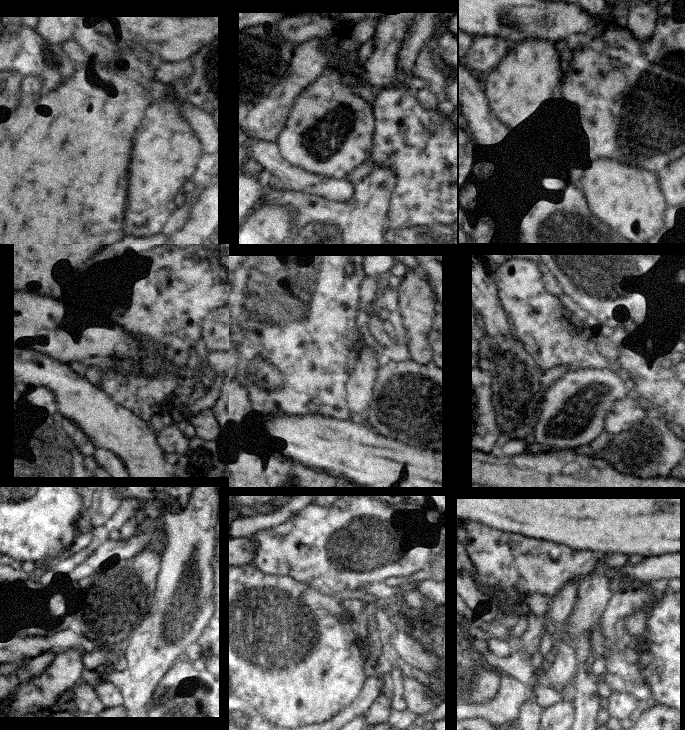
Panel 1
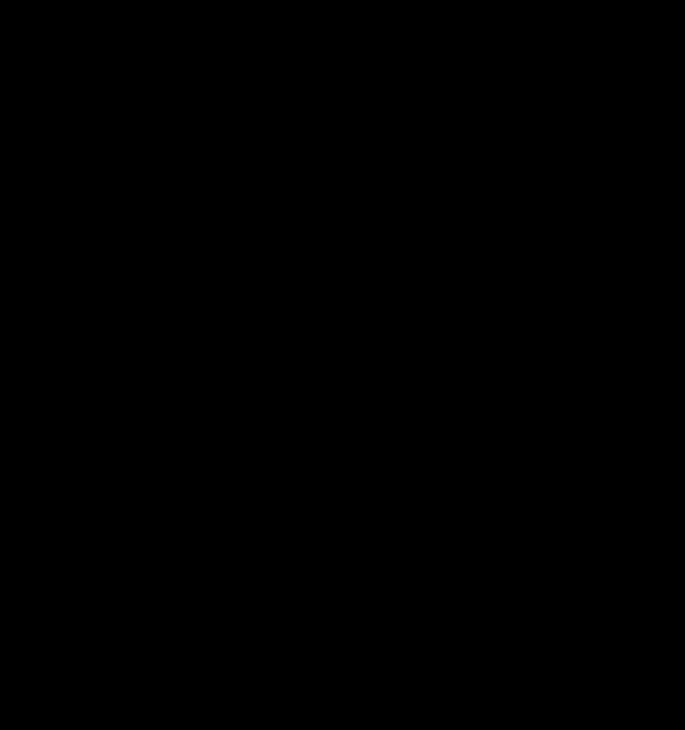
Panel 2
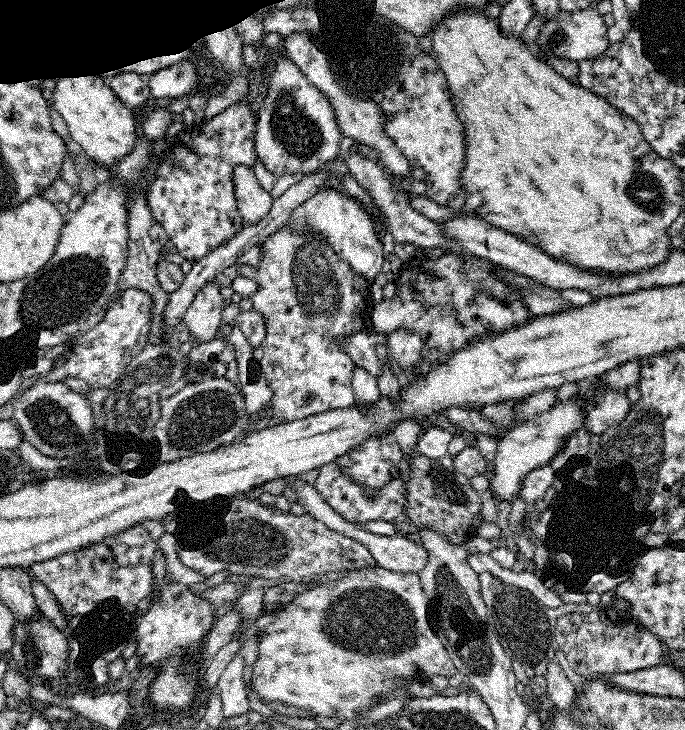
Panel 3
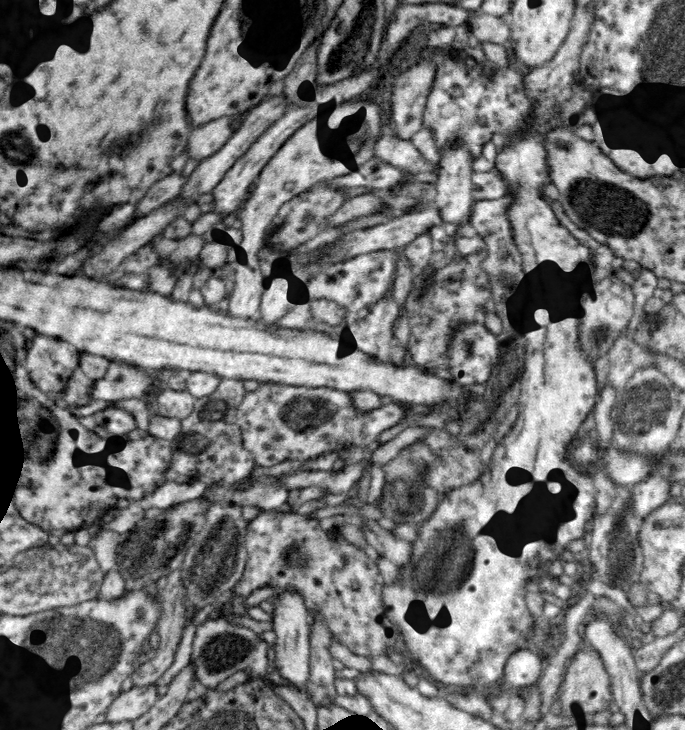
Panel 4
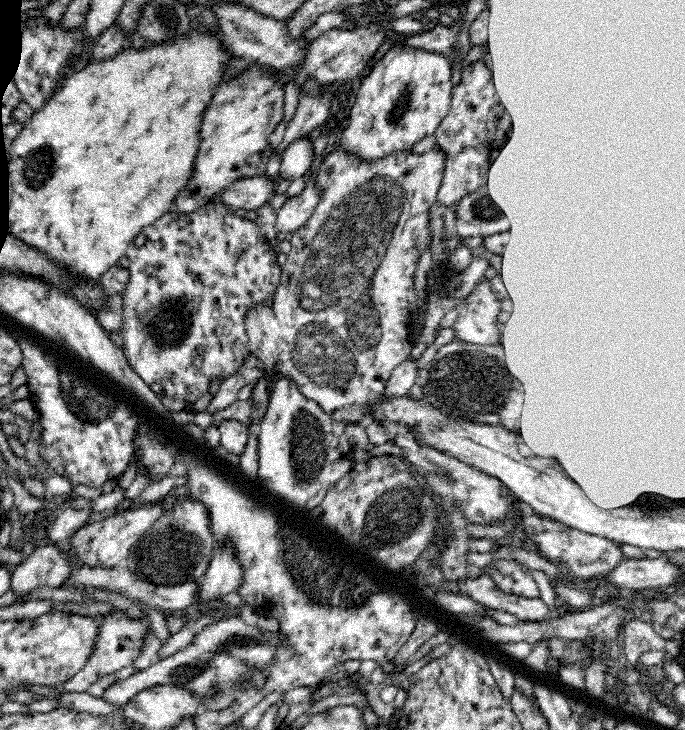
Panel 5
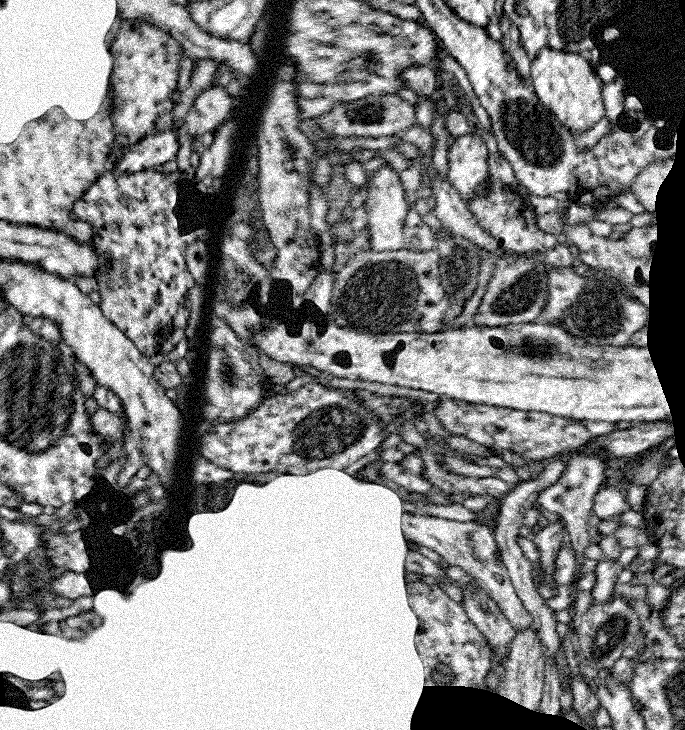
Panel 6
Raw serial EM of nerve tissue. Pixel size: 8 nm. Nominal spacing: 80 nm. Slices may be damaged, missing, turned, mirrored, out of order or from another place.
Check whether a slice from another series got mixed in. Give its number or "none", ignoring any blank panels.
none

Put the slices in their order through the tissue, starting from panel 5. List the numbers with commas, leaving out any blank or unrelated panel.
5, 6, 1, 3, 4

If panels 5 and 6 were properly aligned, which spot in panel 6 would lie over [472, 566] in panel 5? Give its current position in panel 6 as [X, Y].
[410, 464]

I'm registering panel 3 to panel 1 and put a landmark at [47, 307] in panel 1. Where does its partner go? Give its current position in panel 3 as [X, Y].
[608, 314]

